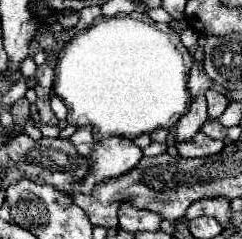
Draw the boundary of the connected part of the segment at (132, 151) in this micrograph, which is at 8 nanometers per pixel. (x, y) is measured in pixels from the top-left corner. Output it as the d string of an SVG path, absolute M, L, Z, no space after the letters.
M110 137L98 141L96 149L92 149L88 159L92 159L92 171L86 173L84 179L76 183L76 187L66 191L70 197L78 193L88 195L92 193L94 185L112 177L120 177L122 173L130 171L142 159L142 149L136 147L134 141L130 139Z

